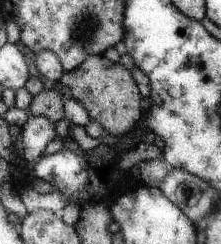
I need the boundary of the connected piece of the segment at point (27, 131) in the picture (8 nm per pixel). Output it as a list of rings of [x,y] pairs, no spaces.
[[[29,114],[28,121],[22,129],[22,156],[27,162],[36,161],[40,158],[49,143],[56,140],[54,122],[42,116]]]

